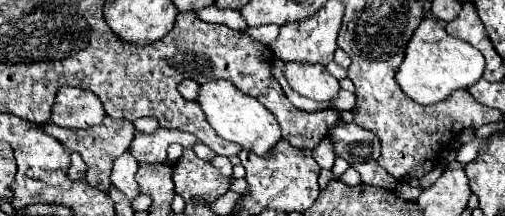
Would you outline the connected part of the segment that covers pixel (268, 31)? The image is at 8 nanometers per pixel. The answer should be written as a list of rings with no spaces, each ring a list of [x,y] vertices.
[[[261,25],[261,27],[249,27],[247,33],[255,39],[255,41],[261,41],[265,45],[271,45],[277,35],[279,35],[279,27],[273,27],[273,25]]]

